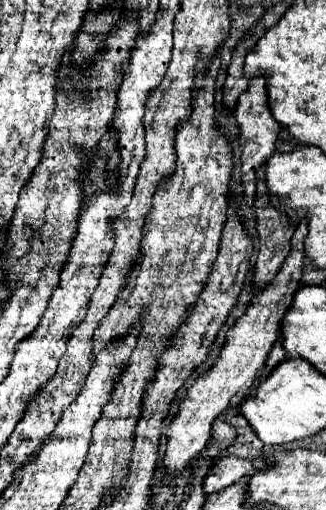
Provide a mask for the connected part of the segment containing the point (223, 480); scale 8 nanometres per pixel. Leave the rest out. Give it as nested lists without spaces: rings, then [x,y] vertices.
[[[227,455],[221,457],[219,463],[215,463],[209,473],[203,479],[203,491],[209,493],[217,493],[233,483],[237,483],[243,477],[249,477],[251,473],[255,473],[255,467],[249,459],[239,459],[235,455]]]

